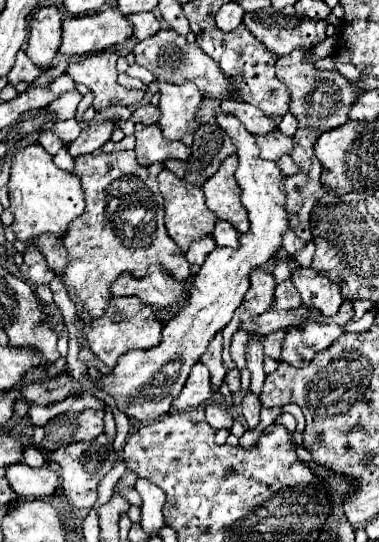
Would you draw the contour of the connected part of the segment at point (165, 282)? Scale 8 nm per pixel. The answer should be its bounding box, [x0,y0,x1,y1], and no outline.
[113,266,187,308]

